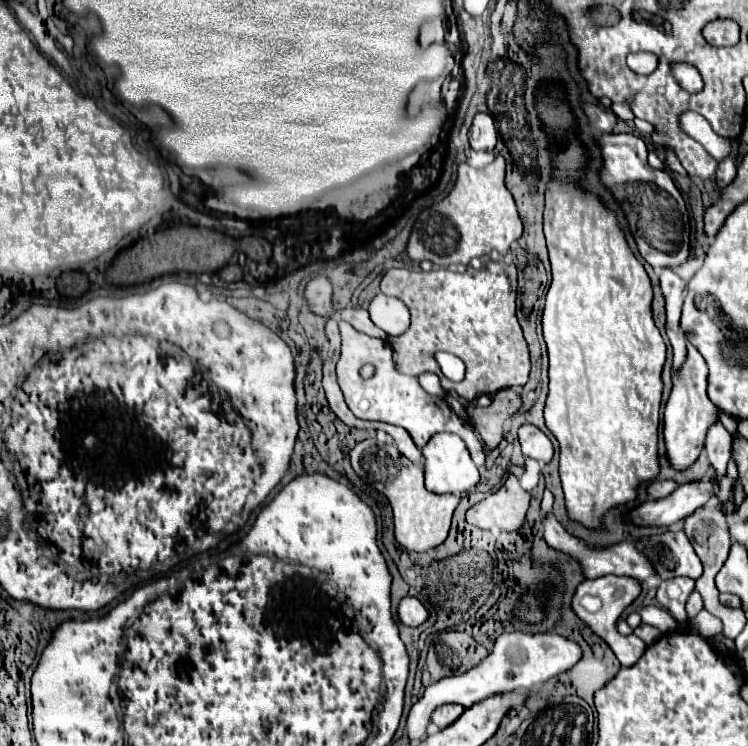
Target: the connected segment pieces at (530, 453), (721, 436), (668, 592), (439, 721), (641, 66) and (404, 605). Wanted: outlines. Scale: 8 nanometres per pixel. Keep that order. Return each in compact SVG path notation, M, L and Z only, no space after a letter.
M525 423L519 427L519 443L525 457L533 457L539 463L549 463L553 457L553 443L537 425Z
M715 421L707 431L705 449L709 453L709 463L717 469L719 479L725 475L727 461L731 459L731 433L723 427L721 421Z
M675 577L669 581L661 581L659 589L657 589L657 601L677 619L677 621L685 621L687 613L685 613L685 601L689 597L689 593L693 591L695 581L691 577Z
M455 703L441 705L441 707L437 707L437 709L433 711L431 719L433 719L433 723L435 723L439 729L445 729L445 727L449 727L449 723L453 723L463 711L465 711L463 705L455 705Z
M631 53L627 55L627 65L635 71L635 73L643 73L643 75L649 75L657 69L657 55L655 53Z
M403 597L397 607L397 615L399 615L401 623L405 623L409 627L417 627L429 617L429 611L423 607L423 603L419 599Z

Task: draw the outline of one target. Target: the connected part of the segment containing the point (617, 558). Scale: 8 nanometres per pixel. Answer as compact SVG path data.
M553 515L545 517L545 541L551 549L561 551L561 553L569 555L571 559L575 559L581 565L585 579L595 579L595 577L603 577L603 575L619 575L619 577L633 577L637 581L645 581L647 577L653 575L651 563L647 563L647 557L641 551L637 551L637 547L633 547L633 543L619 541L619 543L613 543L607 547L591 547L583 539L567 533Z

